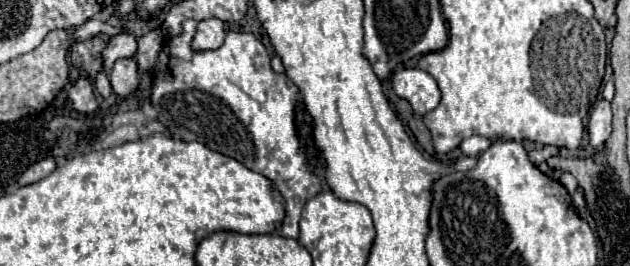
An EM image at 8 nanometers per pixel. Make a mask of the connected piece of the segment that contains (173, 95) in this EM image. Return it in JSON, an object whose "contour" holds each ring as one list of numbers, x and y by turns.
{"contour":[[194,19,184,21,184,33,168,39,160,51,150,95,158,121,180,139,200,141,272,179,286,201,286,217,278,235,298,239,302,207,322,191,320,181,306,167,306,153,296,137,294,107,298,87,286,75,272,71,266,47,252,33,228,33,222,47,194,53,190,41,196,27]]}

